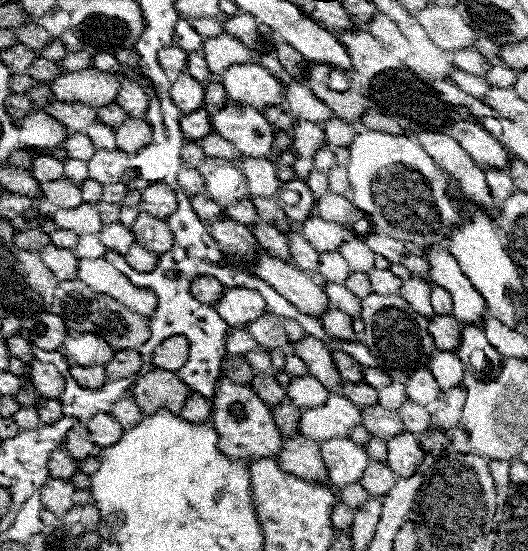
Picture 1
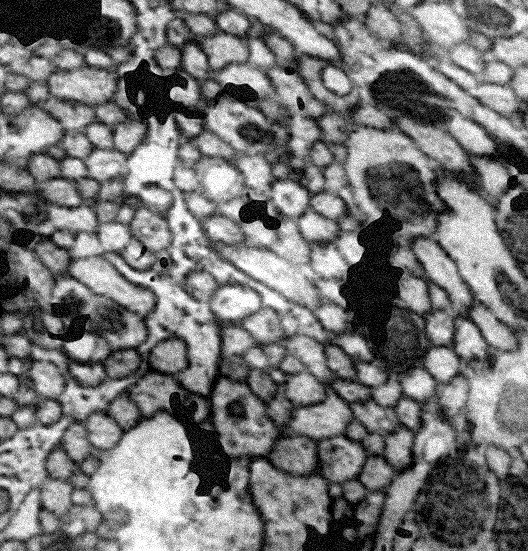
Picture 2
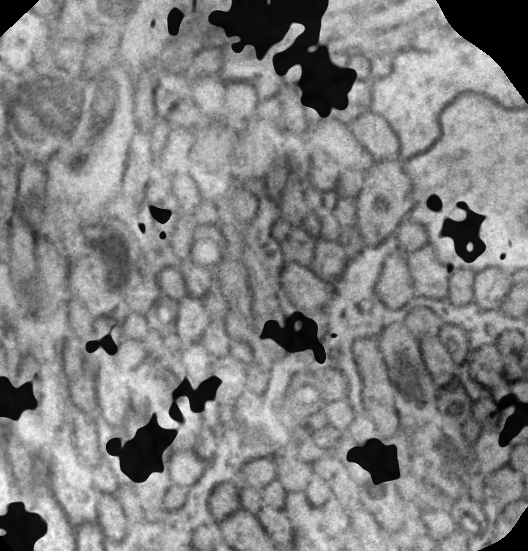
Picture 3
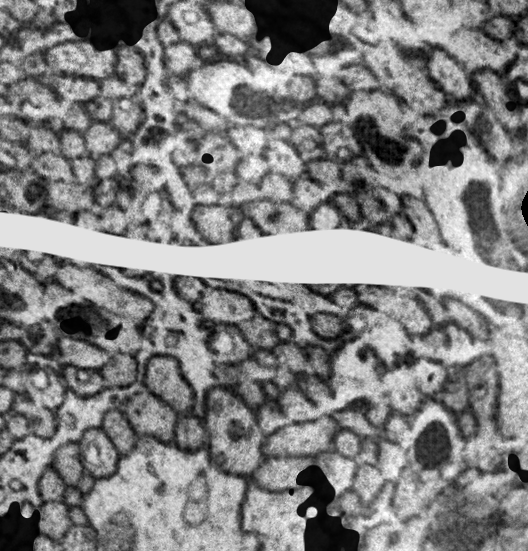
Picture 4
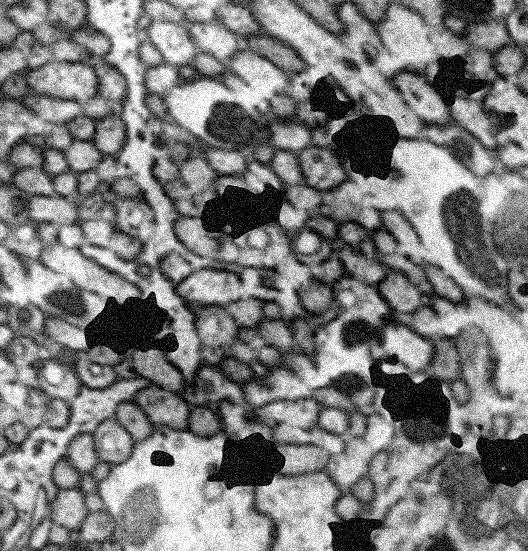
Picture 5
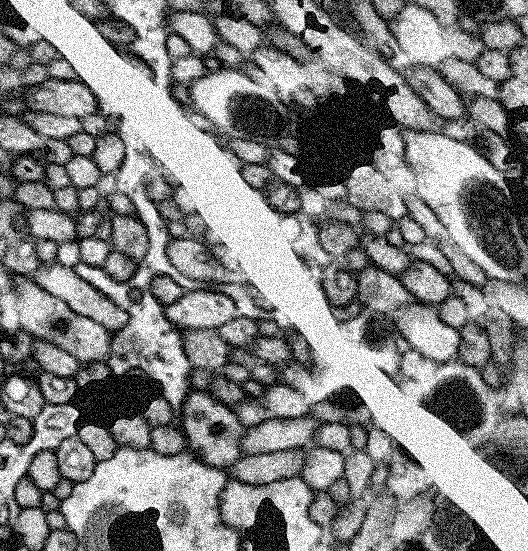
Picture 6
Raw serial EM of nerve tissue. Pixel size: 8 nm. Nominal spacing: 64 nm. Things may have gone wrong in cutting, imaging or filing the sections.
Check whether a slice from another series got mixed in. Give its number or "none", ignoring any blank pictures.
none

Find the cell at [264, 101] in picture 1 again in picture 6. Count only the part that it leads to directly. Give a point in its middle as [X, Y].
[230, 56]

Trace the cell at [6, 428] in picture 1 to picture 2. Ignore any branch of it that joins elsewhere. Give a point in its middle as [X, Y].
[5, 428]

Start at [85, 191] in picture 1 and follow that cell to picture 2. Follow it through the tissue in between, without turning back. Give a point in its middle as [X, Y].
[89, 189]

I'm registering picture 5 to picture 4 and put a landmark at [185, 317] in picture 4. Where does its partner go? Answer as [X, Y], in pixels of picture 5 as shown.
[174, 302]

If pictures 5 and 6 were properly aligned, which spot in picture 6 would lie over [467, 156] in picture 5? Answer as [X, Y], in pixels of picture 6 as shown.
[489, 152]

